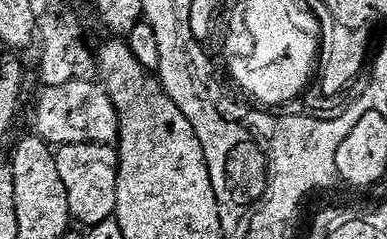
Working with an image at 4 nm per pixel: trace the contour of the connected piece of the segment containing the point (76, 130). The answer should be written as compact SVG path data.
M76 77L64 85L42 86L35 103L36 134L60 147L73 143L110 143L118 140L119 112L107 91L91 81Z

